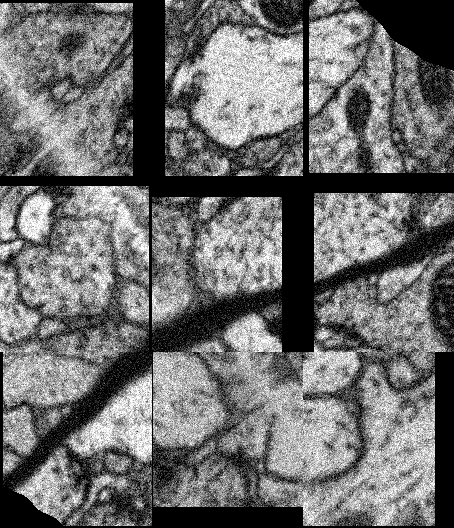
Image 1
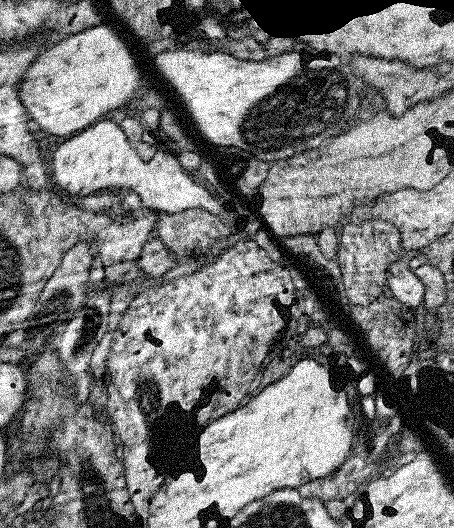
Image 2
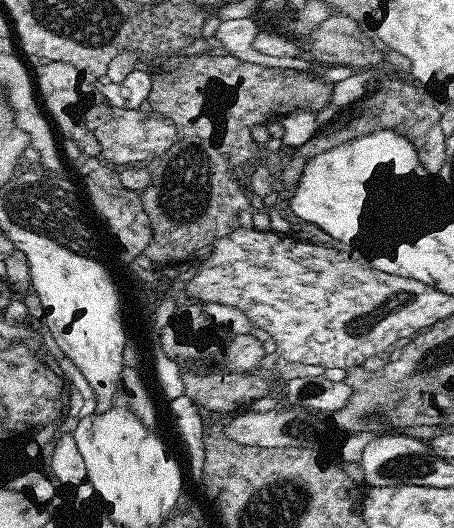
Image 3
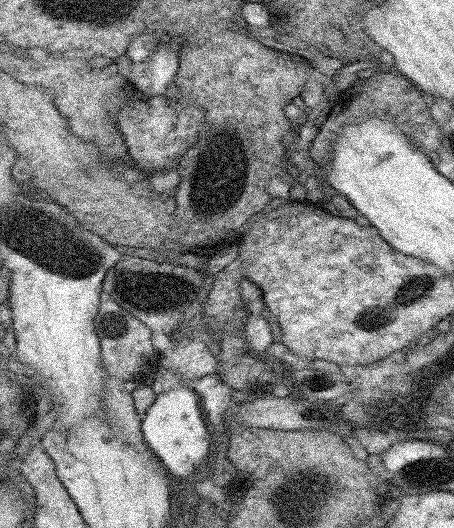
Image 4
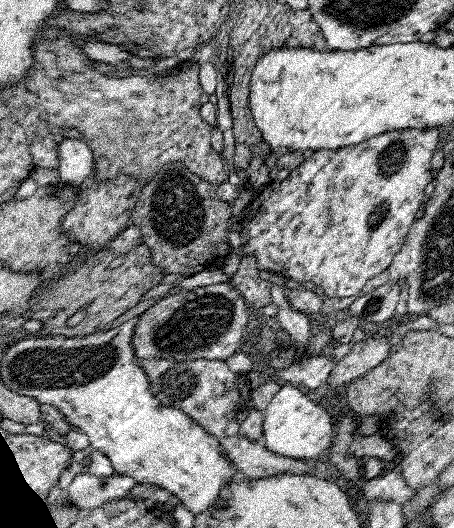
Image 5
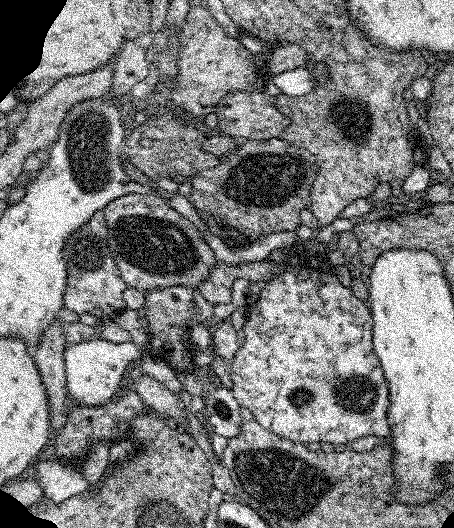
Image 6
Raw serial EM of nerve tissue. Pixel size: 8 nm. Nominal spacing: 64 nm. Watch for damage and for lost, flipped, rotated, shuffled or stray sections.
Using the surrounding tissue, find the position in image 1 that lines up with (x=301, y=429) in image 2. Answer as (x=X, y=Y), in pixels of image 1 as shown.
(x=248, y=82)

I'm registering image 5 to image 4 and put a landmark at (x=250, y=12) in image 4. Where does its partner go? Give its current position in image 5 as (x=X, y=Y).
(x=96, y=51)

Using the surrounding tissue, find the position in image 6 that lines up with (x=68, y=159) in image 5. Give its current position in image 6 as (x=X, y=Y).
(x=296, y=71)

